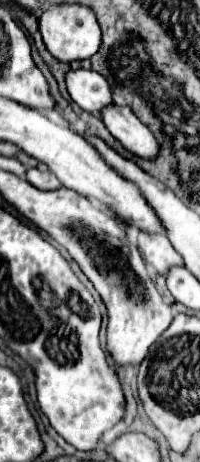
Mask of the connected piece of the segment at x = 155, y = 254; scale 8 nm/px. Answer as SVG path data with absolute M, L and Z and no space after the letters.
M140 230L138 234L138 246L144 254L144 260L152 264L160 274L166 274L170 266L182 266L180 254L172 248L168 238L164 234L148 234Z

